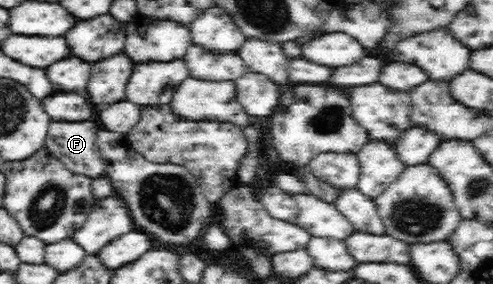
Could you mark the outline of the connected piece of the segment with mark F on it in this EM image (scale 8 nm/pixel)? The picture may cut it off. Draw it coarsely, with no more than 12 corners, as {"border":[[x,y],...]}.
{"border":[[53,120],[45,147],[70,172],[106,173],[97,126]]}

